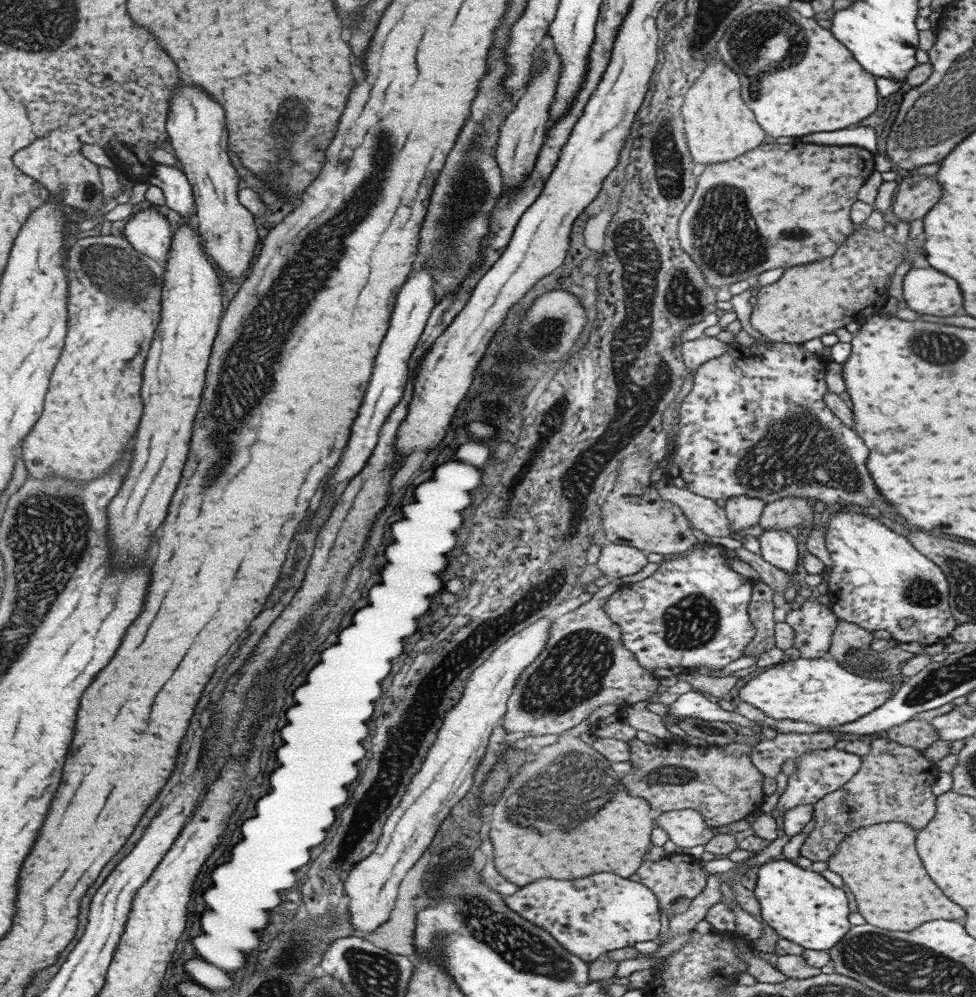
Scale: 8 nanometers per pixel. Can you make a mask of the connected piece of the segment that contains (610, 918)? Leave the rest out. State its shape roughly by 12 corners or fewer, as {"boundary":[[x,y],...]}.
{"boundary":[[617,874],[505,896],[590,963],[659,936],[655,895]]}

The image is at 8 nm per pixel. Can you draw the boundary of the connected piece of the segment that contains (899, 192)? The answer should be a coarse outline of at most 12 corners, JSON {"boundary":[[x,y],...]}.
{"boundary":[[910,174],[897,183],[897,221],[921,218],[939,196],[937,182]]}

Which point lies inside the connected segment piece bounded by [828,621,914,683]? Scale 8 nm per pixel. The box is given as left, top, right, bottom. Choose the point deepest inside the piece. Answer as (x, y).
(850, 645)

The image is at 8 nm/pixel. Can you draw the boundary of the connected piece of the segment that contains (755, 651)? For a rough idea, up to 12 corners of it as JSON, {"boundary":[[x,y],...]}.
{"boundary":[[755,581],[746,608],[755,636],[745,656],[774,646],[773,594]]}

